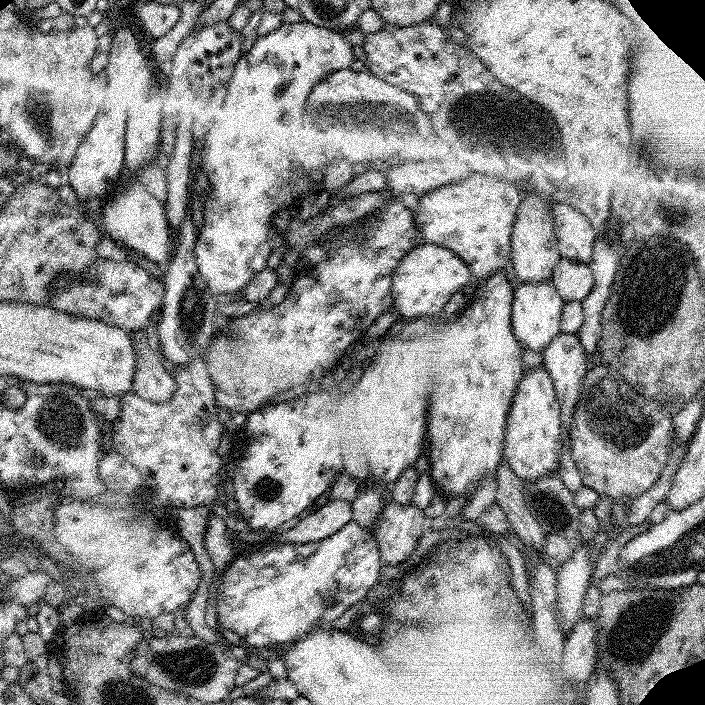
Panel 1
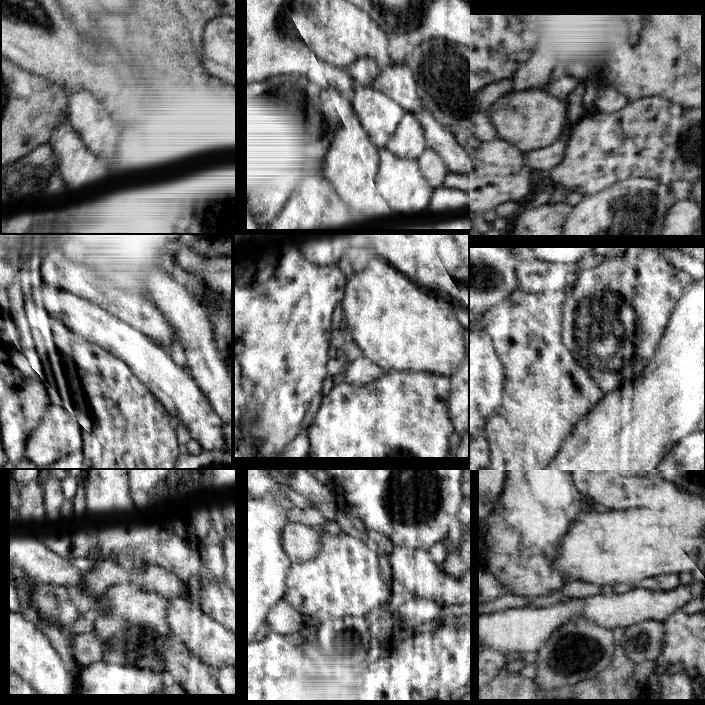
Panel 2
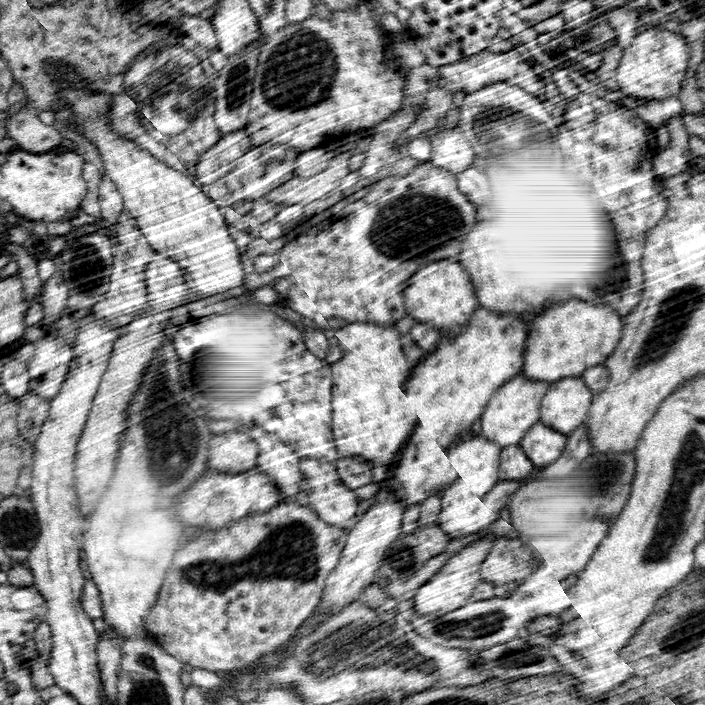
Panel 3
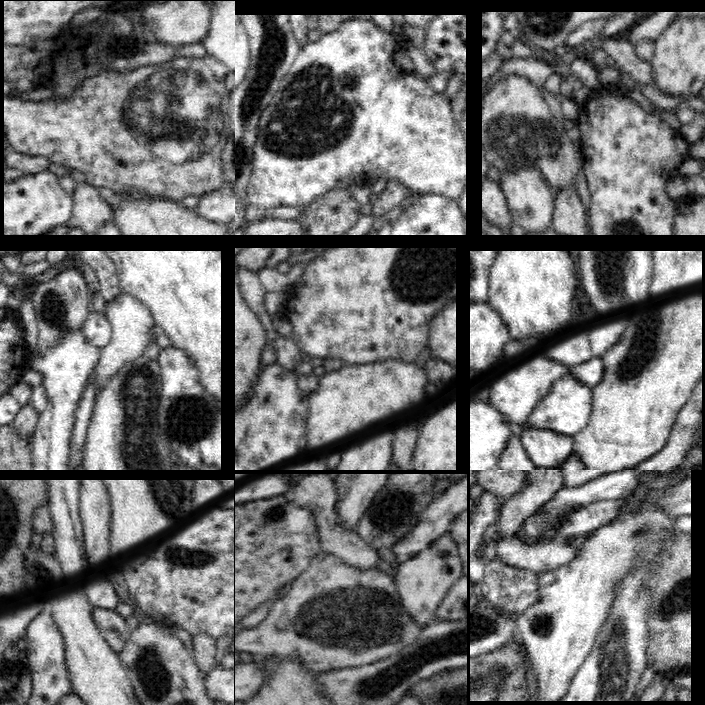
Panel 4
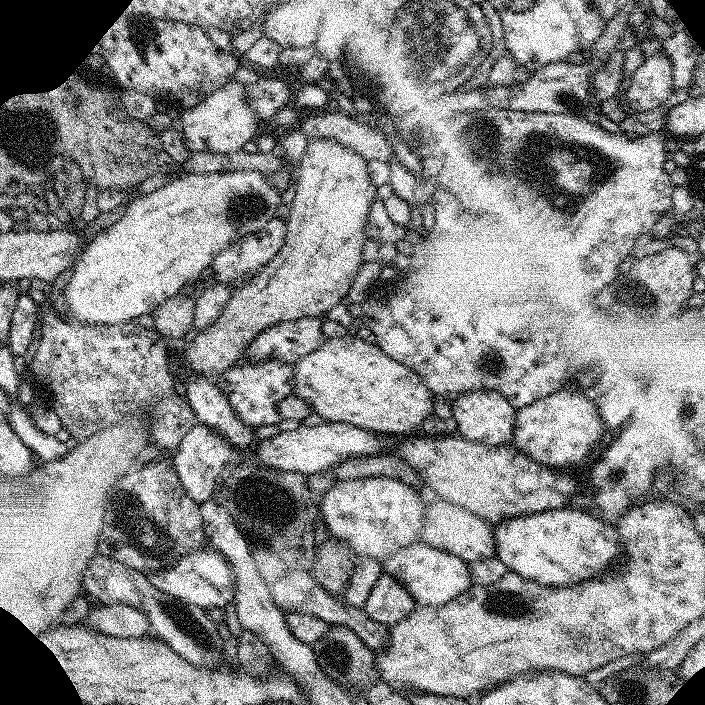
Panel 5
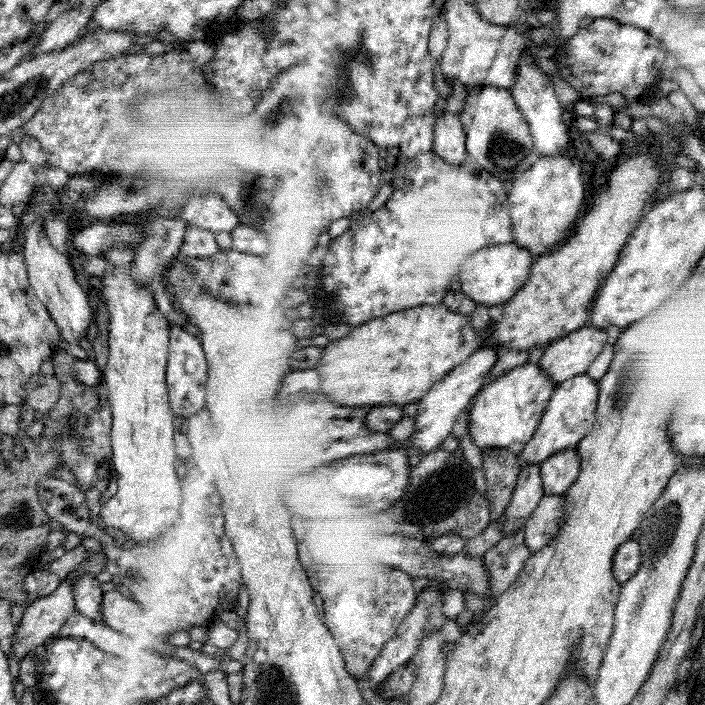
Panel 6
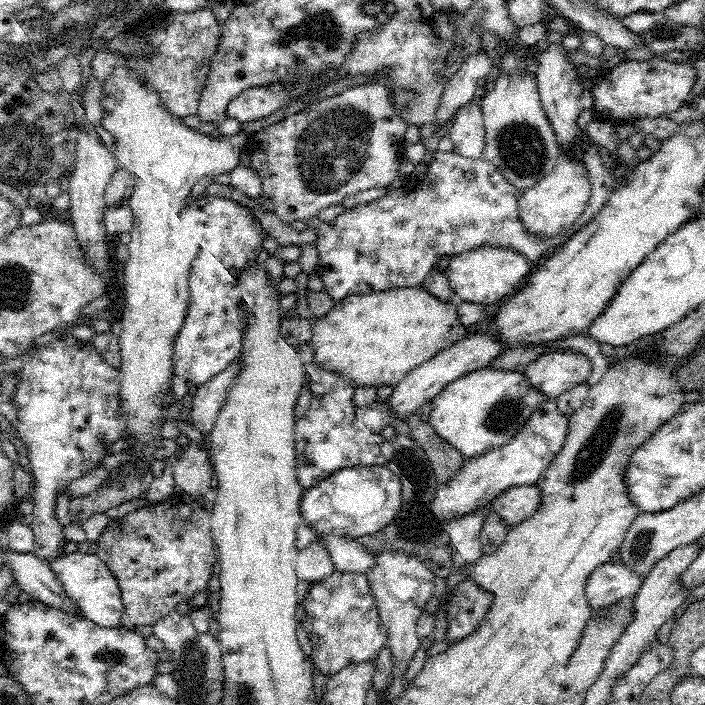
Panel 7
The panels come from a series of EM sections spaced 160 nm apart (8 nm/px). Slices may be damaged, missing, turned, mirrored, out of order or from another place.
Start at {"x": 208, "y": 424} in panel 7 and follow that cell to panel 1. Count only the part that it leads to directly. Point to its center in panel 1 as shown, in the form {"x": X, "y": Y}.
{"x": 398, "y": 532}

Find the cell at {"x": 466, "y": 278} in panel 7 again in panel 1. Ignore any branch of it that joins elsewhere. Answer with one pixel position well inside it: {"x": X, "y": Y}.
{"x": 432, "y": 274}

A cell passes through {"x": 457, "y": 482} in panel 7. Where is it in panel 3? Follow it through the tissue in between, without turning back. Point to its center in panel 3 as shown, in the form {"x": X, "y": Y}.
{"x": 564, "y": 406}

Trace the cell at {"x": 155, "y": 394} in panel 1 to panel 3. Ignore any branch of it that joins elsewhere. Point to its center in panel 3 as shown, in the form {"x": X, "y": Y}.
{"x": 165, "y": 278}

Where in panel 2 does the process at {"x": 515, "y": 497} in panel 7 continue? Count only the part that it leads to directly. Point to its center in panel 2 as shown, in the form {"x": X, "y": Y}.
{"x": 408, "y": 141}

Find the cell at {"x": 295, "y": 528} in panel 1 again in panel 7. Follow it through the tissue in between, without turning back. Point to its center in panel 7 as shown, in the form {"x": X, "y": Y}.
{"x": 194, "y": 474}

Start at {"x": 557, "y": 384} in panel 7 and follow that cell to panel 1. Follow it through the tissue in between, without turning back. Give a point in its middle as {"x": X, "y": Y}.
{"x": 537, "y": 310}

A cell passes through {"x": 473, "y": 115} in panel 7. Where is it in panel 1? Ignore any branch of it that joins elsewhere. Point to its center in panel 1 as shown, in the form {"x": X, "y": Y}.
{"x": 413, "y": 177}

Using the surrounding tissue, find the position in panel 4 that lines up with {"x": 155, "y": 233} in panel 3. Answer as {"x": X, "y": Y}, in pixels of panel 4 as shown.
{"x": 134, "y": 270}

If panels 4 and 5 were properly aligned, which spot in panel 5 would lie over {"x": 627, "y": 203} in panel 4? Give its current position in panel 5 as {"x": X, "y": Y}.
{"x": 641, "y": 460}

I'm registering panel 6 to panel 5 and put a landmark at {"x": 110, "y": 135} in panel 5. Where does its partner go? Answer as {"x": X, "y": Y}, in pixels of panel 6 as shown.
{"x": 56, "y": 440}

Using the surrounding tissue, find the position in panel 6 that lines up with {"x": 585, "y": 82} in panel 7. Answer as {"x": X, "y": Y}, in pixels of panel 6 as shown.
{"x": 555, "y": 50}

